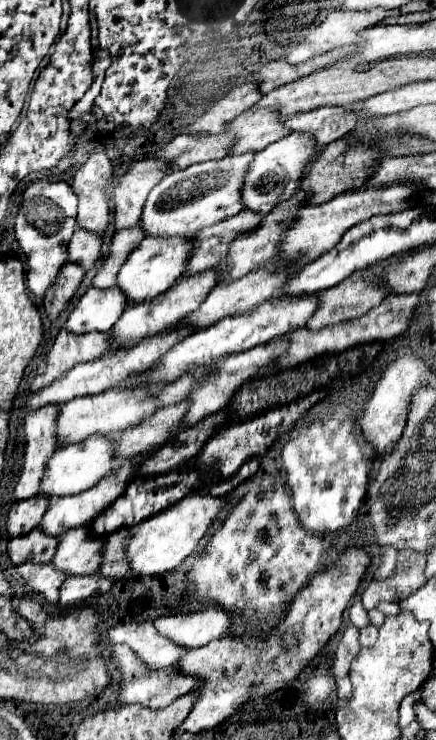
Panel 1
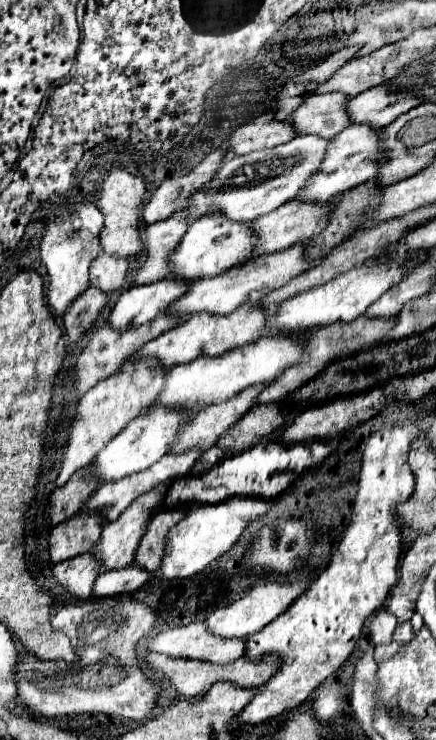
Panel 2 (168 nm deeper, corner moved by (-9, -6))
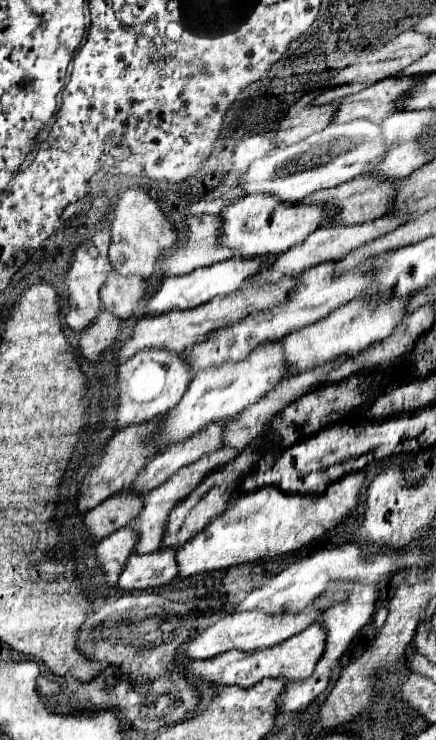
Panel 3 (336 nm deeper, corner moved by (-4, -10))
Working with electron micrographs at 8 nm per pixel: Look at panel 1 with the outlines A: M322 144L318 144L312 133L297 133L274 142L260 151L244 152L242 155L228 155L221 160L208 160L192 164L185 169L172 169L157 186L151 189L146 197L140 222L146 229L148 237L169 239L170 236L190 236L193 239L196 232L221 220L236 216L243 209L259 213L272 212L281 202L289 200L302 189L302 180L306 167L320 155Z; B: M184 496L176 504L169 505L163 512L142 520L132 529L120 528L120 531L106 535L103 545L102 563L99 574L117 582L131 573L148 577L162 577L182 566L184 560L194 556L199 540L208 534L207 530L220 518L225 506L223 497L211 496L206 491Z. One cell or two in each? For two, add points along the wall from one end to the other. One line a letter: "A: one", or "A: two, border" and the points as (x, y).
A: two, border (258, 151), (245, 170), (241, 181), (241, 203), (245, 208)
B: two, border (132, 529), (125, 542), (125, 559), (129, 564), (131, 572)

